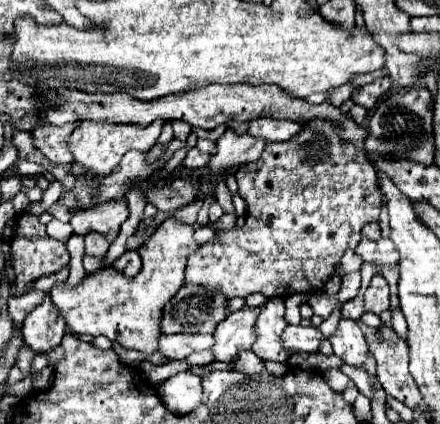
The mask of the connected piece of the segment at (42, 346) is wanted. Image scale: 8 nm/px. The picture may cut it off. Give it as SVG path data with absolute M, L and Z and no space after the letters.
M45 296L43 302L27 314L21 332L25 342L35 352L47 352L61 342L61 338L65 336L65 326L59 314L55 314L49 296Z

